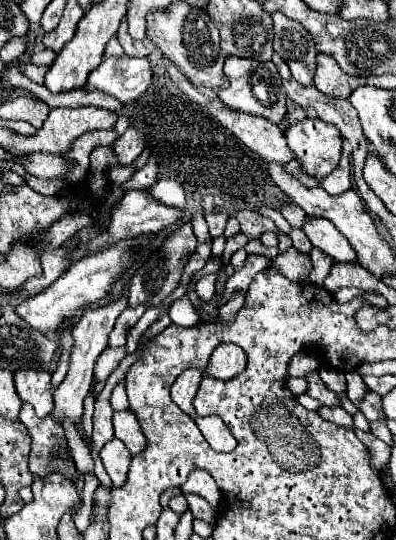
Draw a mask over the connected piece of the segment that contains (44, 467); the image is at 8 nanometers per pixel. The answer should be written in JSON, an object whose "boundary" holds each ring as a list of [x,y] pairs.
{"boundary":[[[23,404],[19,420],[25,424],[25,428],[29,430],[29,436],[31,436],[29,472],[33,476],[44,477],[53,468],[61,466],[61,462],[57,462],[57,458],[53,458],[55,452],[63,452],[67,446],[61,424],[57,424],[51,416],[37,418],[29,404]]]}

